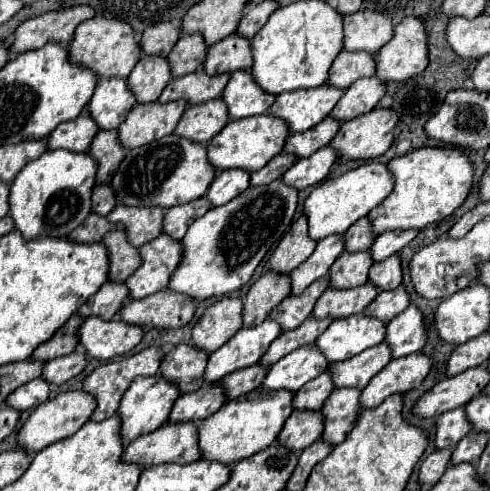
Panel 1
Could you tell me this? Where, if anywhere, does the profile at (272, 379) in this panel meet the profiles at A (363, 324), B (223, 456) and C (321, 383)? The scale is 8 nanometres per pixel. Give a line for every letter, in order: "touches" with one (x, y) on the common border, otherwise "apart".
A: touches (320, 353)
B: touches (276, 389)
C: touches (308, 381)

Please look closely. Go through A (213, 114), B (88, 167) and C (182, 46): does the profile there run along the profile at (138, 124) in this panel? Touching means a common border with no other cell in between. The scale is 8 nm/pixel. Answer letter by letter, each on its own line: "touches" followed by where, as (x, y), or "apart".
A: touches (179, 118)
B: apart
C: apart

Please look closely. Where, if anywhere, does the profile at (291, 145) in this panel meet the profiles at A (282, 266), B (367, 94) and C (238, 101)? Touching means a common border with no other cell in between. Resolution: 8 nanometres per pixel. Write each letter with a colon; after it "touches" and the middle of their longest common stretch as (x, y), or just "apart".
A: apart
B: touches (334, 118)
C: apart

